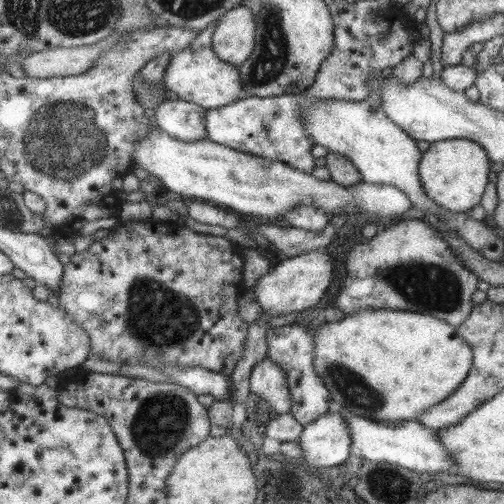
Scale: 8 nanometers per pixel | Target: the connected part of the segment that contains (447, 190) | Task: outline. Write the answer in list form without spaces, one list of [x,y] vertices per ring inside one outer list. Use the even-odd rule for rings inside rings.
[[[456,138],[429,143],[418,162],[418,177],[421,188],[439,208],[451,212],[467,212],[479,204],[487,184],[487,155],[483,148],[471,140]]]

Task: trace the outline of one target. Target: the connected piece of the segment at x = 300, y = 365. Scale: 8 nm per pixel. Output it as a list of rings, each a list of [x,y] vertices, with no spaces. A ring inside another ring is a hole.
[[[291,323],[285,326],[269,328],[265,333],[265,338],[266,356],[277,366],[280,366],[283,374],[285,372],[284,376],[291,399],[289,410],[291,416],[299,424],[304,425],[325,414],[330,398],[327,389],[323,386],[321,379],[315,374],[314,368],[311,366],[314,332],[308,327]]]

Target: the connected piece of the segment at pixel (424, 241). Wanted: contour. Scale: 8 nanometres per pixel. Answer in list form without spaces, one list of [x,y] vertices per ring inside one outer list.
[[[405,219],[395,224],[387,225],[376,232],[369,240],[360,239],[351,246],[345,254],[345,276],[341,280],[341,288],[333,300],[333,307],[344,314],[349,314],[362,308],[393,309],[398,311],[417,312],[444,320],[451,326],[458,327],[470,313],[471,294],[476,290],[478,278],[459,263],[447,243],[436,230],[427,228],[427,222],[418,219]]]

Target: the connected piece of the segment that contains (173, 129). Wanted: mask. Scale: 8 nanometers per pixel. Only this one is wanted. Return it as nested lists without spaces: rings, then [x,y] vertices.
[[[181,99],[159,101],[153,124],[177,140],[207,139],[205,132],[206,110],[198,104]]]

